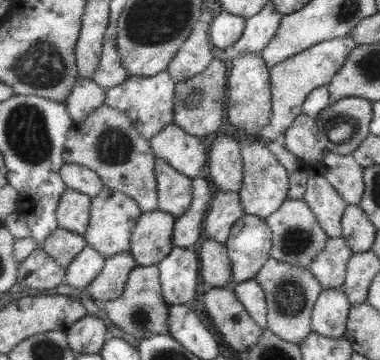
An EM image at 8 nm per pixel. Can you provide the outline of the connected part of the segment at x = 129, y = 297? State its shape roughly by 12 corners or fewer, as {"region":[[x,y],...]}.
{"region":[[138,266],[106,304],[110,322],[139,341],[169,333],[158,266]]}

